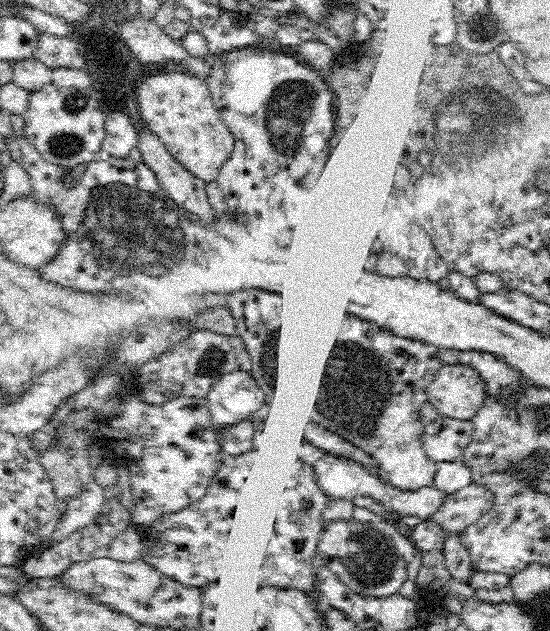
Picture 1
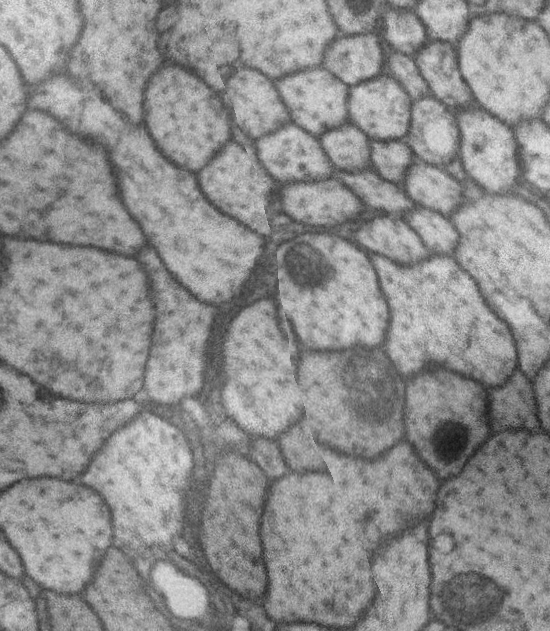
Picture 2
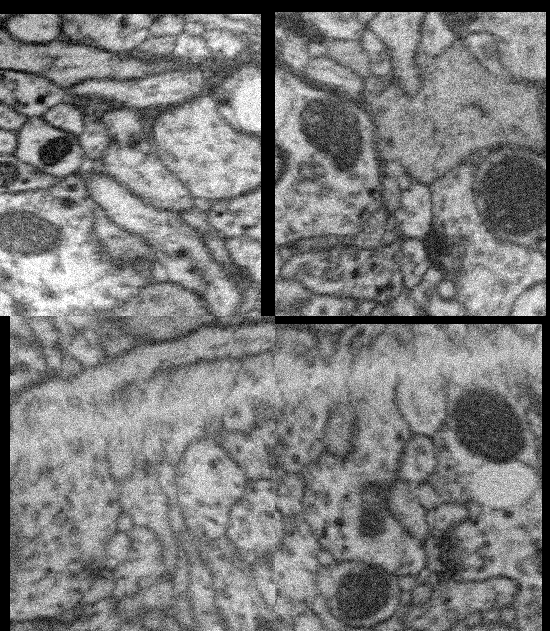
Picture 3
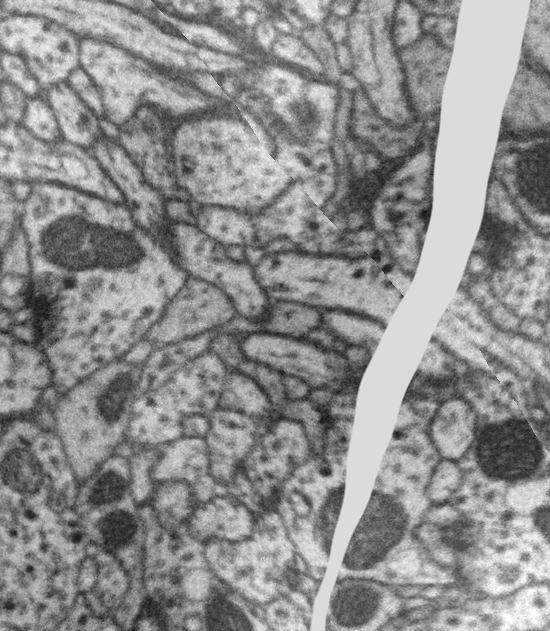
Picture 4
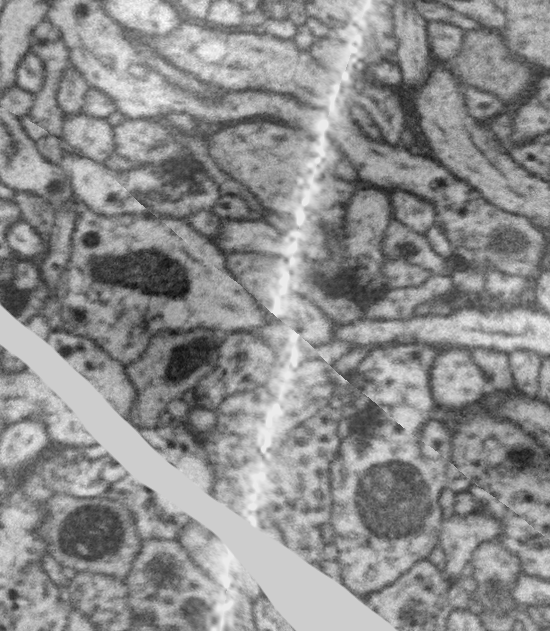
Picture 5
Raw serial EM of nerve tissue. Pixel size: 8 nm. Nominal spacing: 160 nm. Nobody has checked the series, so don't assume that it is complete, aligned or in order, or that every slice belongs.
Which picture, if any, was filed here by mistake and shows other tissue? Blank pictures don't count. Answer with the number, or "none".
2

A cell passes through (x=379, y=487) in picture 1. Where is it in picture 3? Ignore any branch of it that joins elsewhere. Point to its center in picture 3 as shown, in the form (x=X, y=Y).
(x=269, y=453)

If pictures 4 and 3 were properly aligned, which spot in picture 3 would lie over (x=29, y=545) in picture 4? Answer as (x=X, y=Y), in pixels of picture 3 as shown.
(x=51, y=527)

